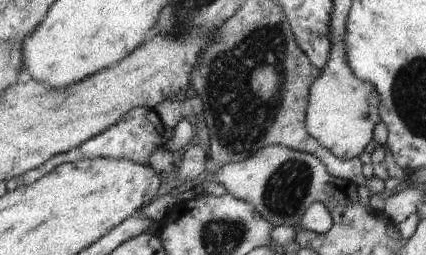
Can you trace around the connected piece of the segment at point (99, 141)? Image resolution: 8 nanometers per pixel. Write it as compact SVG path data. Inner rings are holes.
M134 107L127 112L119 122L105 130L102 134L87 140L80 146L73 148L64 154L53 156L47 160L40 168L28 171L23 178L25 185L31 185L40 180L45 174L52 172L56 167L66 163L78 162L84 159L111 158L111 159L128 159L135 163L149 163L149 156L155 149L165 144L167 134L164 130L159 116L153 109L146 107Z

